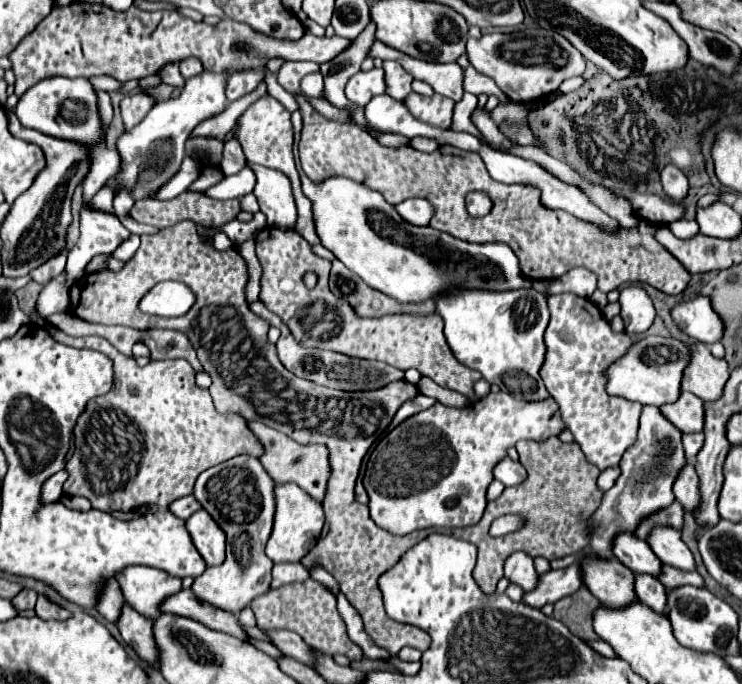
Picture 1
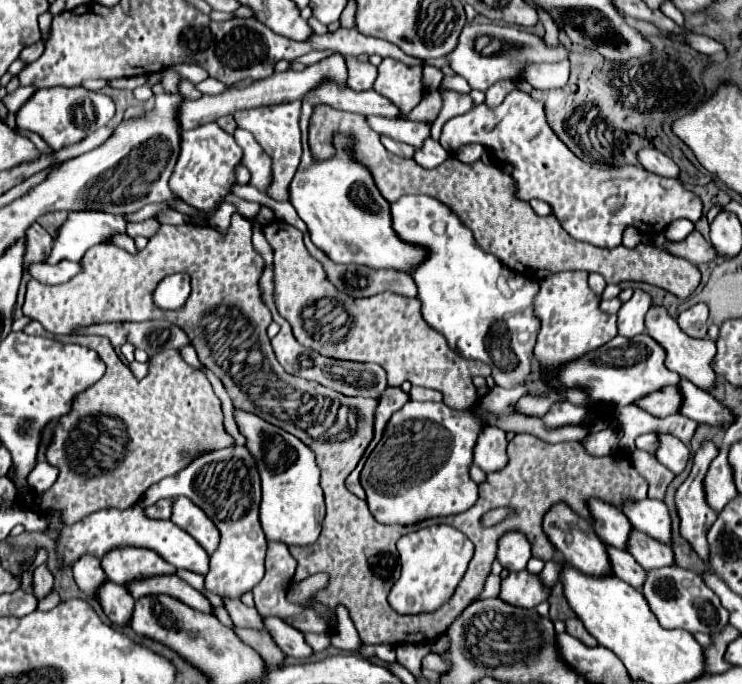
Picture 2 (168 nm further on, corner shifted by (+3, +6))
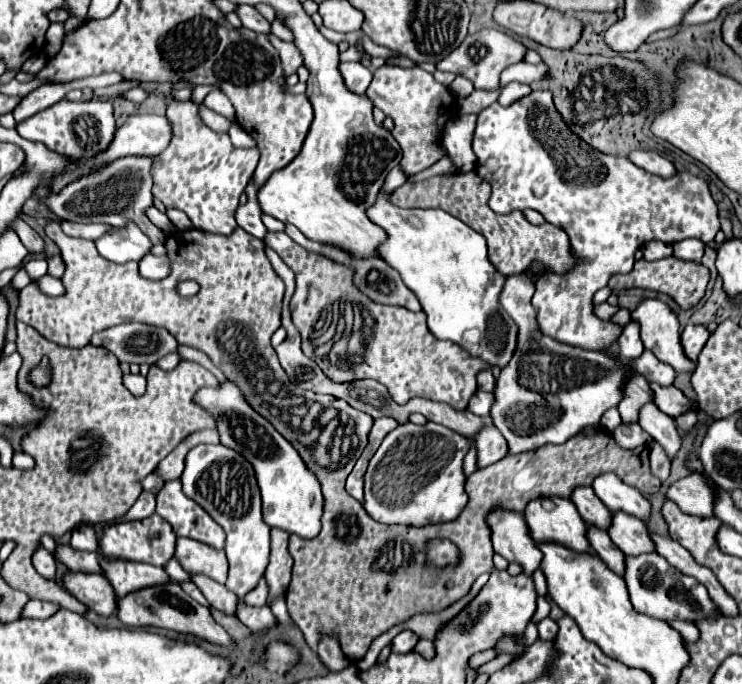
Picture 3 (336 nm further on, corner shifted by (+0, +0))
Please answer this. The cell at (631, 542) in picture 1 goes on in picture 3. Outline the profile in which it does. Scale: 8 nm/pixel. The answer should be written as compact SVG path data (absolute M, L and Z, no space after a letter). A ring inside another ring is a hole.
M575 487L575 491L569 497L577 511L581 513L585 523L593 523L595 527L609 529L611 523L611 511L597 499L595 491L591 487Z

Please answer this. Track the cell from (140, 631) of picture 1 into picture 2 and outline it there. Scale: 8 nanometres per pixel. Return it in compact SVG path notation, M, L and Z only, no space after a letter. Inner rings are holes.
M106 581L98 591L98 601L104 607L106 617L114 625L128 627L128 621L132 619L132 609L136 603L128 593L128 589L122 589L122 585Z

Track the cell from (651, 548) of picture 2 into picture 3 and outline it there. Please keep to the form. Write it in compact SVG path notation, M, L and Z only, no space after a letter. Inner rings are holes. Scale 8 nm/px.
M615 511L611 515L611 531L607 533L625 555L641 555L655 551L655 545L647 535L647 525L641 519L623 515L623 511Z

